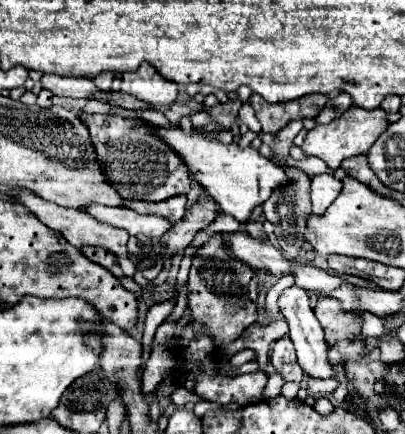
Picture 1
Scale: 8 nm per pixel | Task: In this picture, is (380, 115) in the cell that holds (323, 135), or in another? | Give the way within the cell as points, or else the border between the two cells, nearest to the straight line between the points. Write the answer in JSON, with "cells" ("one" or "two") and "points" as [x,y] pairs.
{"cells":"one","points":[[320,142]]}

